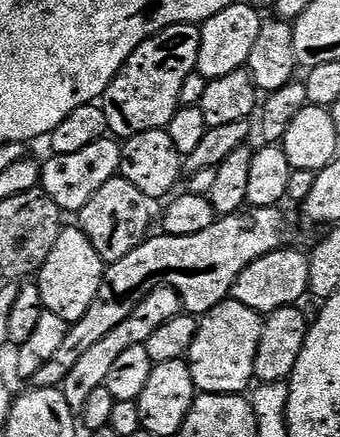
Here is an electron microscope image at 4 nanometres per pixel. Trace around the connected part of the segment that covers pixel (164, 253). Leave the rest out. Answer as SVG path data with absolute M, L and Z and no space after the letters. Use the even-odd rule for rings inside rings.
M280 206L249 207L238 211L235 215L220 216L217 222L211 225L211 229L203 229L203 233L195 233L194 235L157 233L157 236L154 234L152 237L146 238L145 242L140 243L135 249L131 249L131 253L127 253L127 257L108 264L105 268L103 281L99 285L99 293L95 297L95 301L91 301L91 309L87 309L87 313L83 313L83 317L79 317L79 321L71 324L67 337L64 338L55 355L32 377L32 386L60 388L67 373L71 373L71 368L102 337L107 337L107 333L111 333L111 329L115 329L115 325L127 321L127 317L131 317L131 313L135 313L138 305L156 287L162 285L174 287L181 294L181 306L188 314L200 317L211 309L215 309L215 305L230 298L235 285L235 277L239 277L239 273L243 273L243 269L247 269L247 265L251 265L251 261L255 261L272 251L282 250L288 244L285 242L292 237L293 231L289 228L288 217L281 210Z

